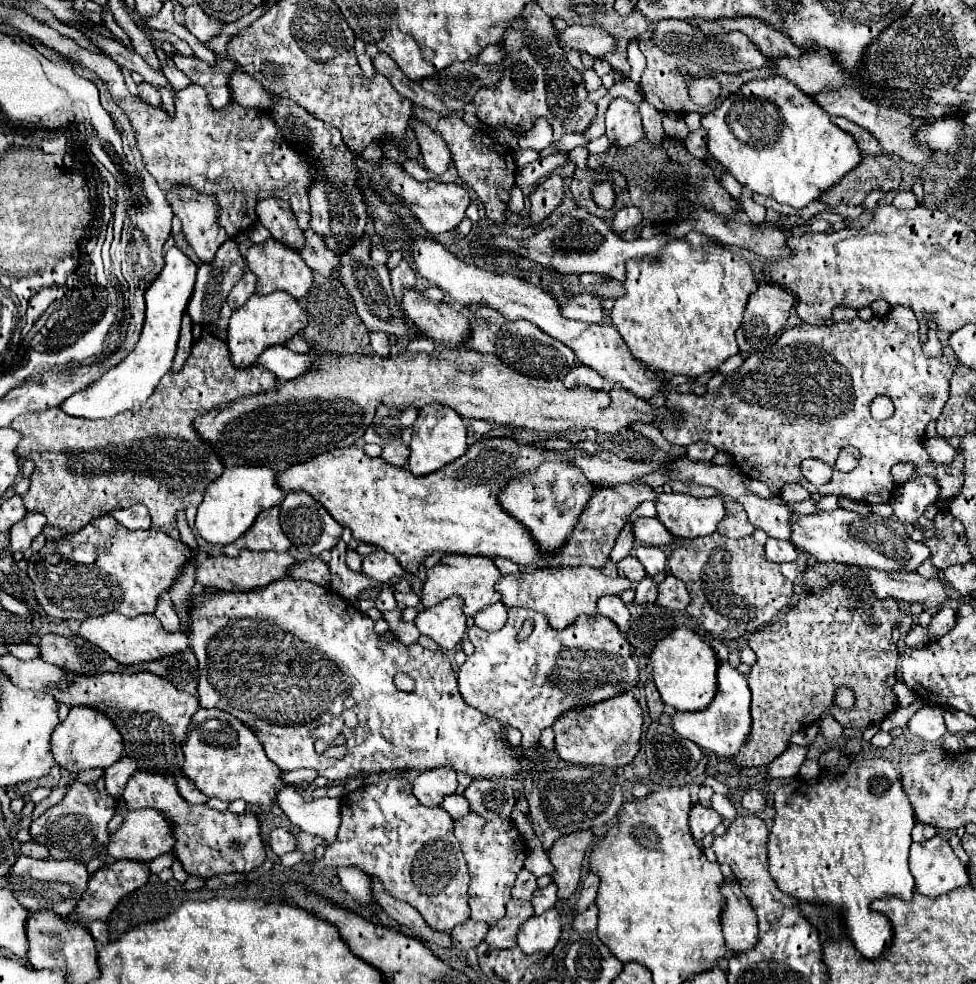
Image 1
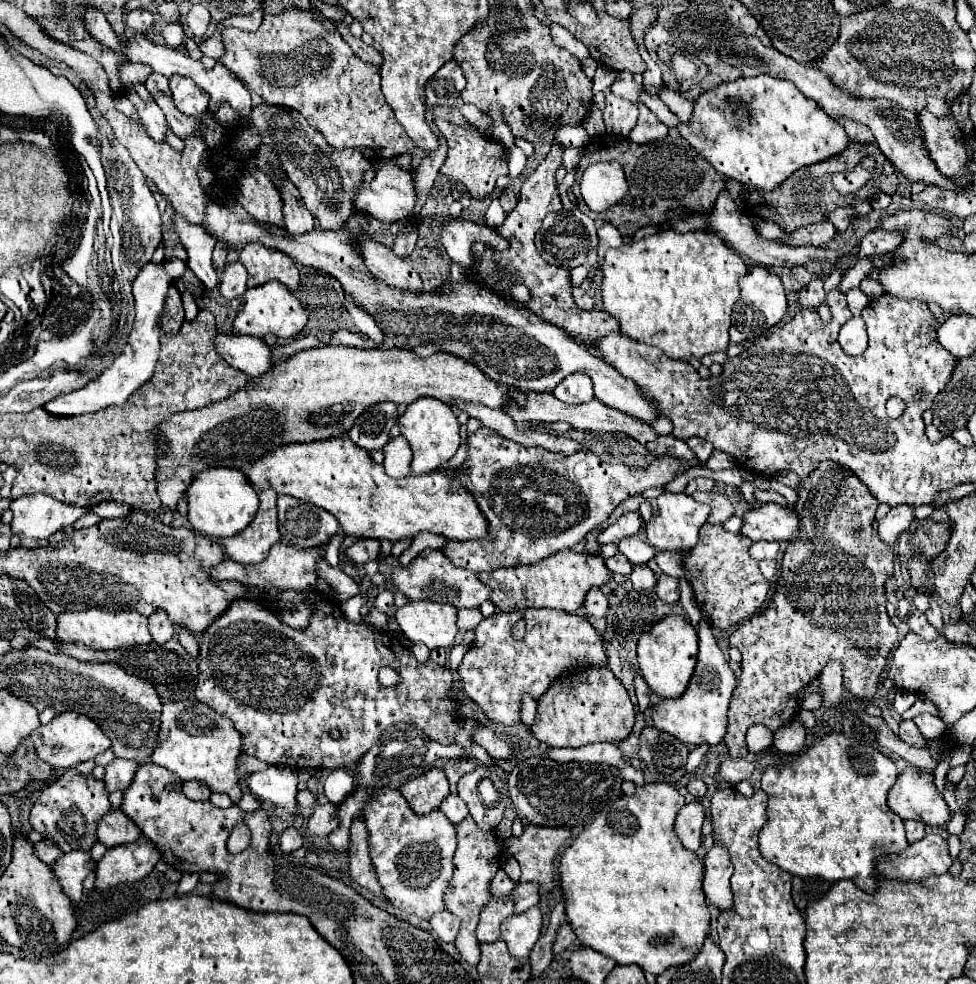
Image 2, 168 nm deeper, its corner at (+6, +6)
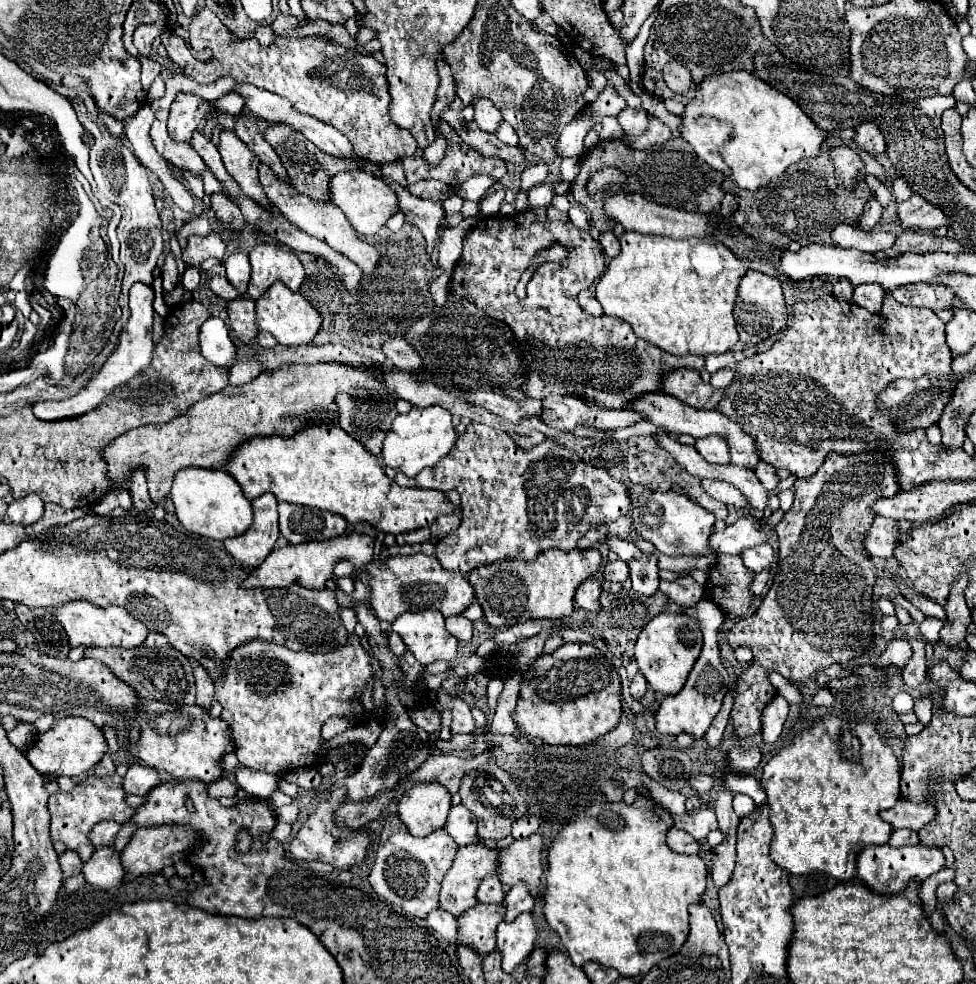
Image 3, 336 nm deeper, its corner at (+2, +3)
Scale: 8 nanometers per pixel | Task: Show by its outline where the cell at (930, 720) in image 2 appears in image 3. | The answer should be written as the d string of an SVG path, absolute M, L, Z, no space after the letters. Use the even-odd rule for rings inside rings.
M916 696L914 698L914 714L918 716L918 720L922 724L930 722L930 716L932 716L932 700L930 700L930 696Z

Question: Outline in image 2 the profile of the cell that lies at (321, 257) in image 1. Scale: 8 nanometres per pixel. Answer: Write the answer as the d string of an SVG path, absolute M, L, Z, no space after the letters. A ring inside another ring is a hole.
M286 177L282 181L284 189L282 189L282 199L284 199L284 217L286 217L286 231L292 235L300 235L300 233L308 233L310 229L314 229L314 217L308 213L308 209L302 205L300 193L294 187L294 183L290 183Z

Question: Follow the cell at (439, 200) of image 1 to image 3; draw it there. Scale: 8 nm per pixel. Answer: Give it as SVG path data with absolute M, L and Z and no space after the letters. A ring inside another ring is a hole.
M340 172L330 178L330 202L334 202L350 222L350 226L364 236L374 236L382 226L386 226L388 218L398 212L398 198L380 178L368 172Z

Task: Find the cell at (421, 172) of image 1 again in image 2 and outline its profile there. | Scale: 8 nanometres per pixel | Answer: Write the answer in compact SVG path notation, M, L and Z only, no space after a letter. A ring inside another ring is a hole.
M286 7L280 15L264 13L256 33L230 27L222 33L226 45L224 67L266 103L300 111L336 149L360 149L370 161L412 153L414 143L382 95L378 67L356 57L338 35L336 25L332 29L328 23L314 9Z

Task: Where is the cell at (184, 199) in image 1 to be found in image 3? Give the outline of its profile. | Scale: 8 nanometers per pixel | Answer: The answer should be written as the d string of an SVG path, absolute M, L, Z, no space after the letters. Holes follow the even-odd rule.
M214 276L212 280L210 280L210 290L216 294L216 296L220 296L220 298L224 298L226 302L230 302L230 300L238 300L238 298L242 298L240 296L240 292L224 278L224 276Z

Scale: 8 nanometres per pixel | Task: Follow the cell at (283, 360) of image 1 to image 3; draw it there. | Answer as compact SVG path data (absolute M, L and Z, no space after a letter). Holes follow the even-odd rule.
M210 316L198 332L202 356L216 366L232 366L236 344L230 340L230 330L226 322L218 316Z

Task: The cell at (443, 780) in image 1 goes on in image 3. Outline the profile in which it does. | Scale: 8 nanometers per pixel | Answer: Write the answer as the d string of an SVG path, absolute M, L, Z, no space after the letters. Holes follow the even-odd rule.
M436 782L416 784L398 802L398 818L412 836L428 836L444 828L450 812L450 792Z

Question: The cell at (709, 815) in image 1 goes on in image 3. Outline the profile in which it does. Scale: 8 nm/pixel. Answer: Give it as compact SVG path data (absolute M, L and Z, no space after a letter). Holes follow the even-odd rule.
M670 828L666 834L666 844L670 850L678 852L678 854L698 854L698 842L684 830L678 828Z

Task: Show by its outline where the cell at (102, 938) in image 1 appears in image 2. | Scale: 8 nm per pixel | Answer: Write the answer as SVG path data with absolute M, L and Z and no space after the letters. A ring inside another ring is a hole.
M70 851L70 853L64 853L54 865L50 865L62 891L68 895L68 899L72 903L82 901L82 891L84 891L82 883L86 879L86 875L92 871L90 863L92 863L90 853Z

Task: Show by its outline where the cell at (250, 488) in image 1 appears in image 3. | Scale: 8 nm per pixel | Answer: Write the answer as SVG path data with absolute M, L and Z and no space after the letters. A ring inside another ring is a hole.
M184 468L176 474L170 490L170 498L176 508L176 518L180 524L198 536L210 540L226 540L240 536L252 524L250 500L242 494L238 482L224 470L206 470L206 468Z

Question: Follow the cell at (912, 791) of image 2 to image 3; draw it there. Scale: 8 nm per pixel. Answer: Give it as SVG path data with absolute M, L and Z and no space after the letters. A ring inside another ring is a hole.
M900 798L892 810L882 810L880 818L886 820L892 828L908 828L908 830L920 830L930 820L934 820L936 812L930 802L914 804L910 800Z

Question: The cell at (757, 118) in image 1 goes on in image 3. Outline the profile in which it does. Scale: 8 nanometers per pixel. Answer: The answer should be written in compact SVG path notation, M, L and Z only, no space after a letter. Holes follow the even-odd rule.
M746 70L706 76L696 86L694 100L684 106L680 124L680 136L694 148L698 158L704 160L708 166L712 166L714 170L722 172L724 176L732 178L740 188L746 190L758 190L762 184L768 184L770 180L782 176L782 172L790 164L802 158L816 156L826 136L842 136L842 139L852 140L854 134L851 128L831 132L816 128L816 124L808 120L808 116L800 110L800 106L794 100L790 100L786 94L778 92L776 88L772 88L770 84L766 84L764 80L756 78Z

